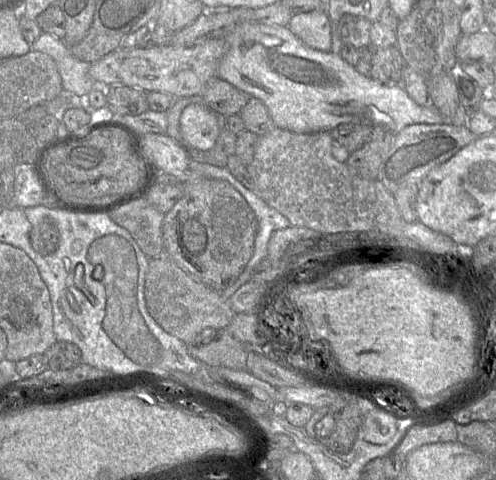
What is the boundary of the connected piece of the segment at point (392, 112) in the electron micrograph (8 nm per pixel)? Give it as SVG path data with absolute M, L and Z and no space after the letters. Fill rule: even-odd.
M240 23L226 32L228 50L219 63L217 76L240 91L261 100L276 128L294 133L330 132L344 123L369 123L399 133L413 124L441 124L445 120L432 105L417 104L402 85L383 85L357 72L340 54L313 49L294 35L288 26Z

